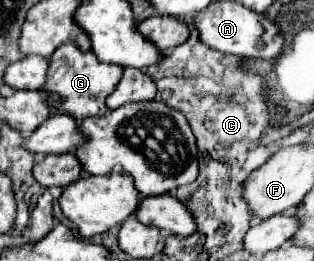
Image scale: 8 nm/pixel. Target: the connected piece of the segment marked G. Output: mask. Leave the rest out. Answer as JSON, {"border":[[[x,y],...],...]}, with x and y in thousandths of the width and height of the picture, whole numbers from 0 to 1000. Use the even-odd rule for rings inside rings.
{"border":[[[207,165],[194,172],[156,226],[156,287],[150,287],[150,333],[162,356],[182,356],[194,372],[194,395],[182,395],[175,410],[232,441],[239,456],[271,456],[290,441],[328,441],[341,425],[334,379],[341,364],[354,364],[354,349],[366,349],[366,333],[385,310],[392,287],[385,249],[354,249],[354,241],[322,241],[296,195],[264,203],[252,195],[245,165]]]}

